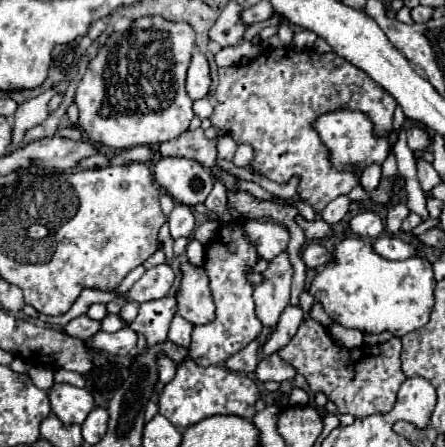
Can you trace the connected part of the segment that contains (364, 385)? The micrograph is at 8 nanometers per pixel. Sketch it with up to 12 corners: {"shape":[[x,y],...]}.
{"shape":[[305,318],[277,354],[341,414],[387,414],[401,340],[343,348]]}

